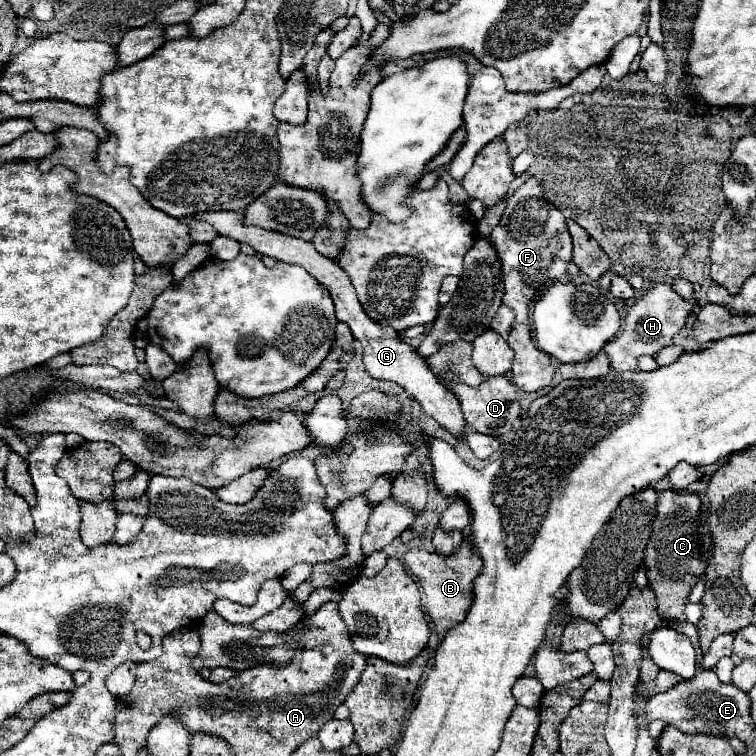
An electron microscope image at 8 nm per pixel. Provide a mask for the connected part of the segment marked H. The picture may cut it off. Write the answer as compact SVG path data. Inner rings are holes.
M654 284L644 298L640 298L638 302L634 302L624 318L624 326L618 332L618 336L614 340L610 340L610 344L606 344L604 352L610 358L610 366L614 372L622 374L622 372L636 372L638 370L638 358L648 354L654 356L656 352L660 352L664 346L672 344L672 338L684 328L688 314L696 308L694 300L684 300L678 292L674 292L672 286L668 284Z

